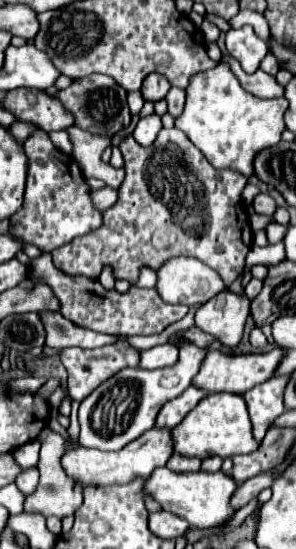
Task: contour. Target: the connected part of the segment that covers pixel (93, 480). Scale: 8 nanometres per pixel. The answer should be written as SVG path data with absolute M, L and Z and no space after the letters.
M152 428L146 434L142 434L140 438L136 438L134 442L126 444L118 452L102 452L102 450L82 448L82 446L72 448L62 456L62 468L64 468L66 476L76 480L82 488L88 488L88 486L102 486L104 488L104 486L114 486L114 484L126 484L136 478L146 480L152 474L152 470L156 466L164 466L170 456L172 456L170 430Z

